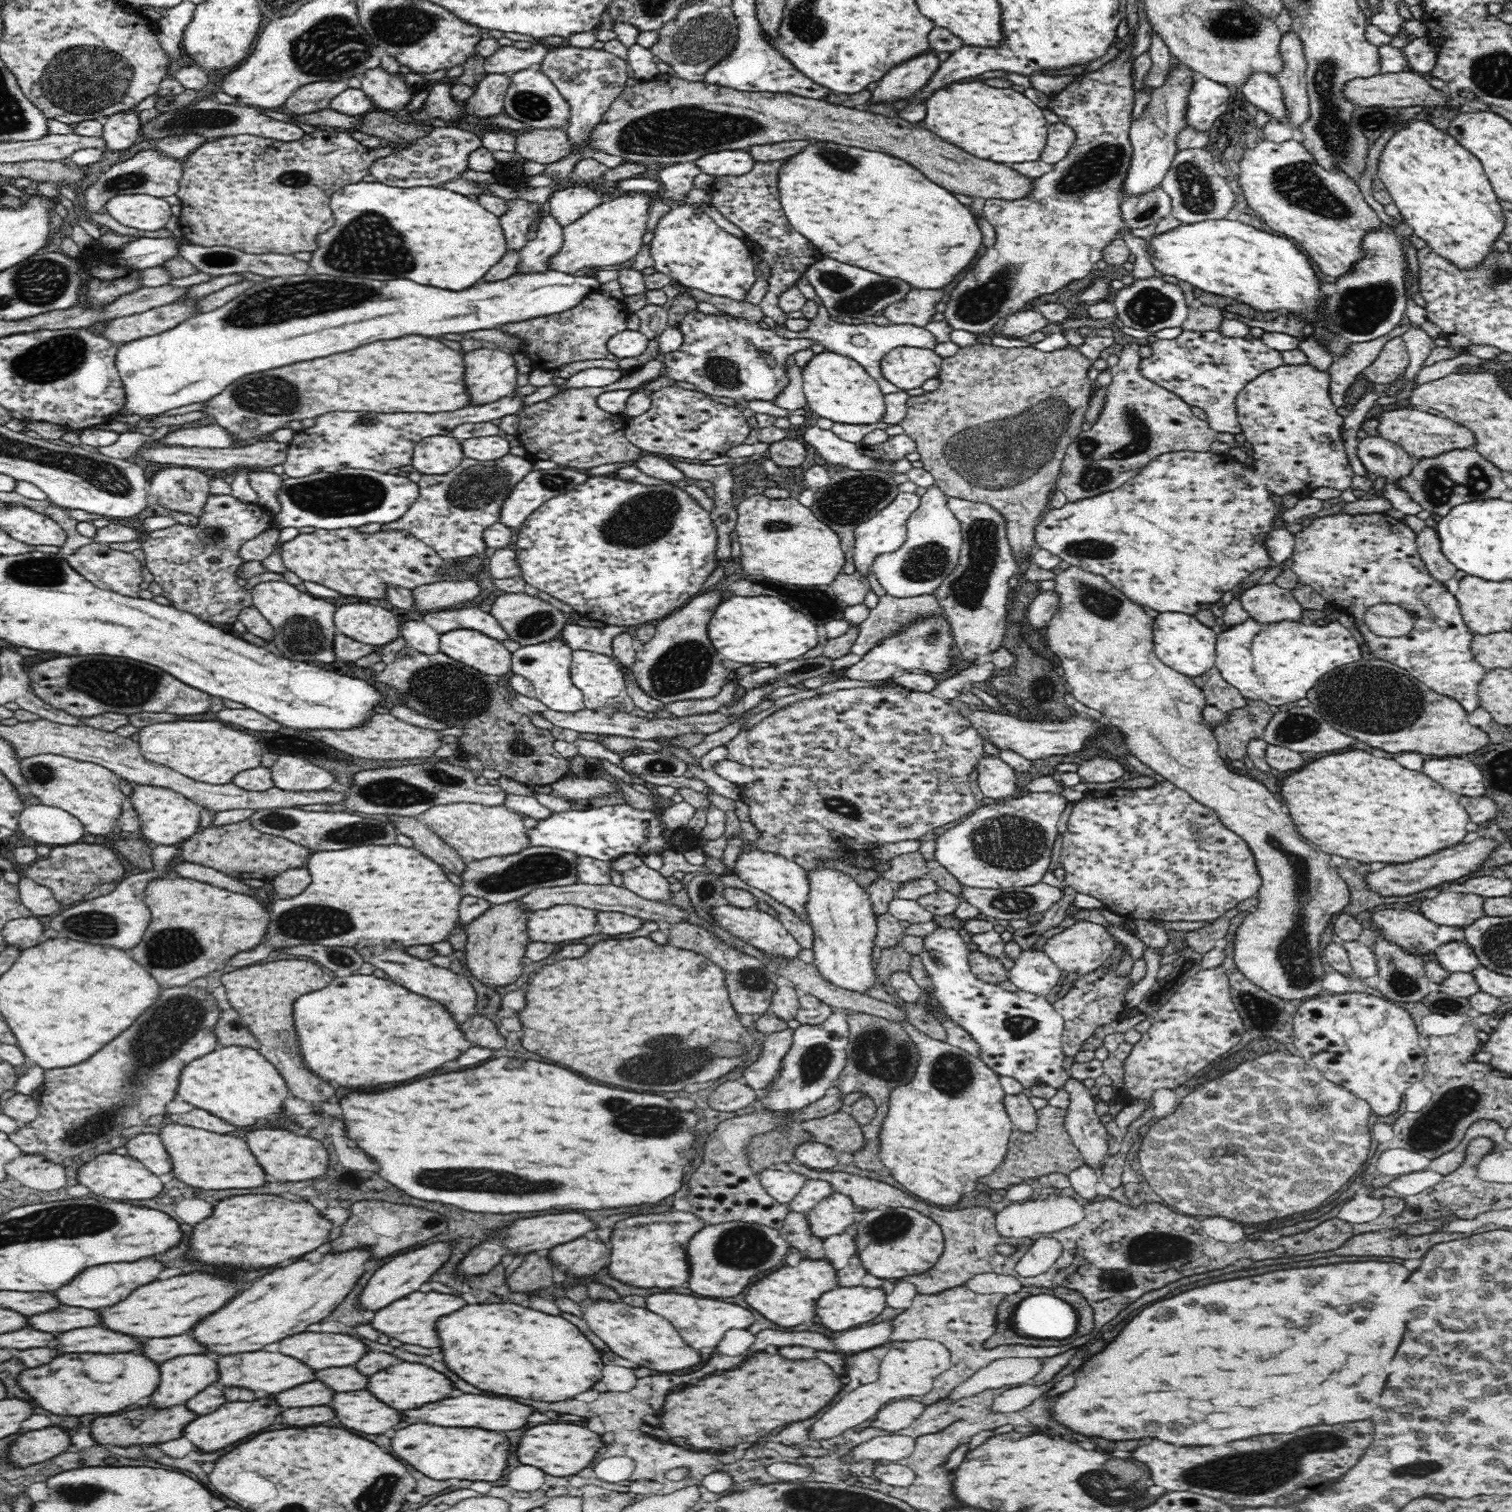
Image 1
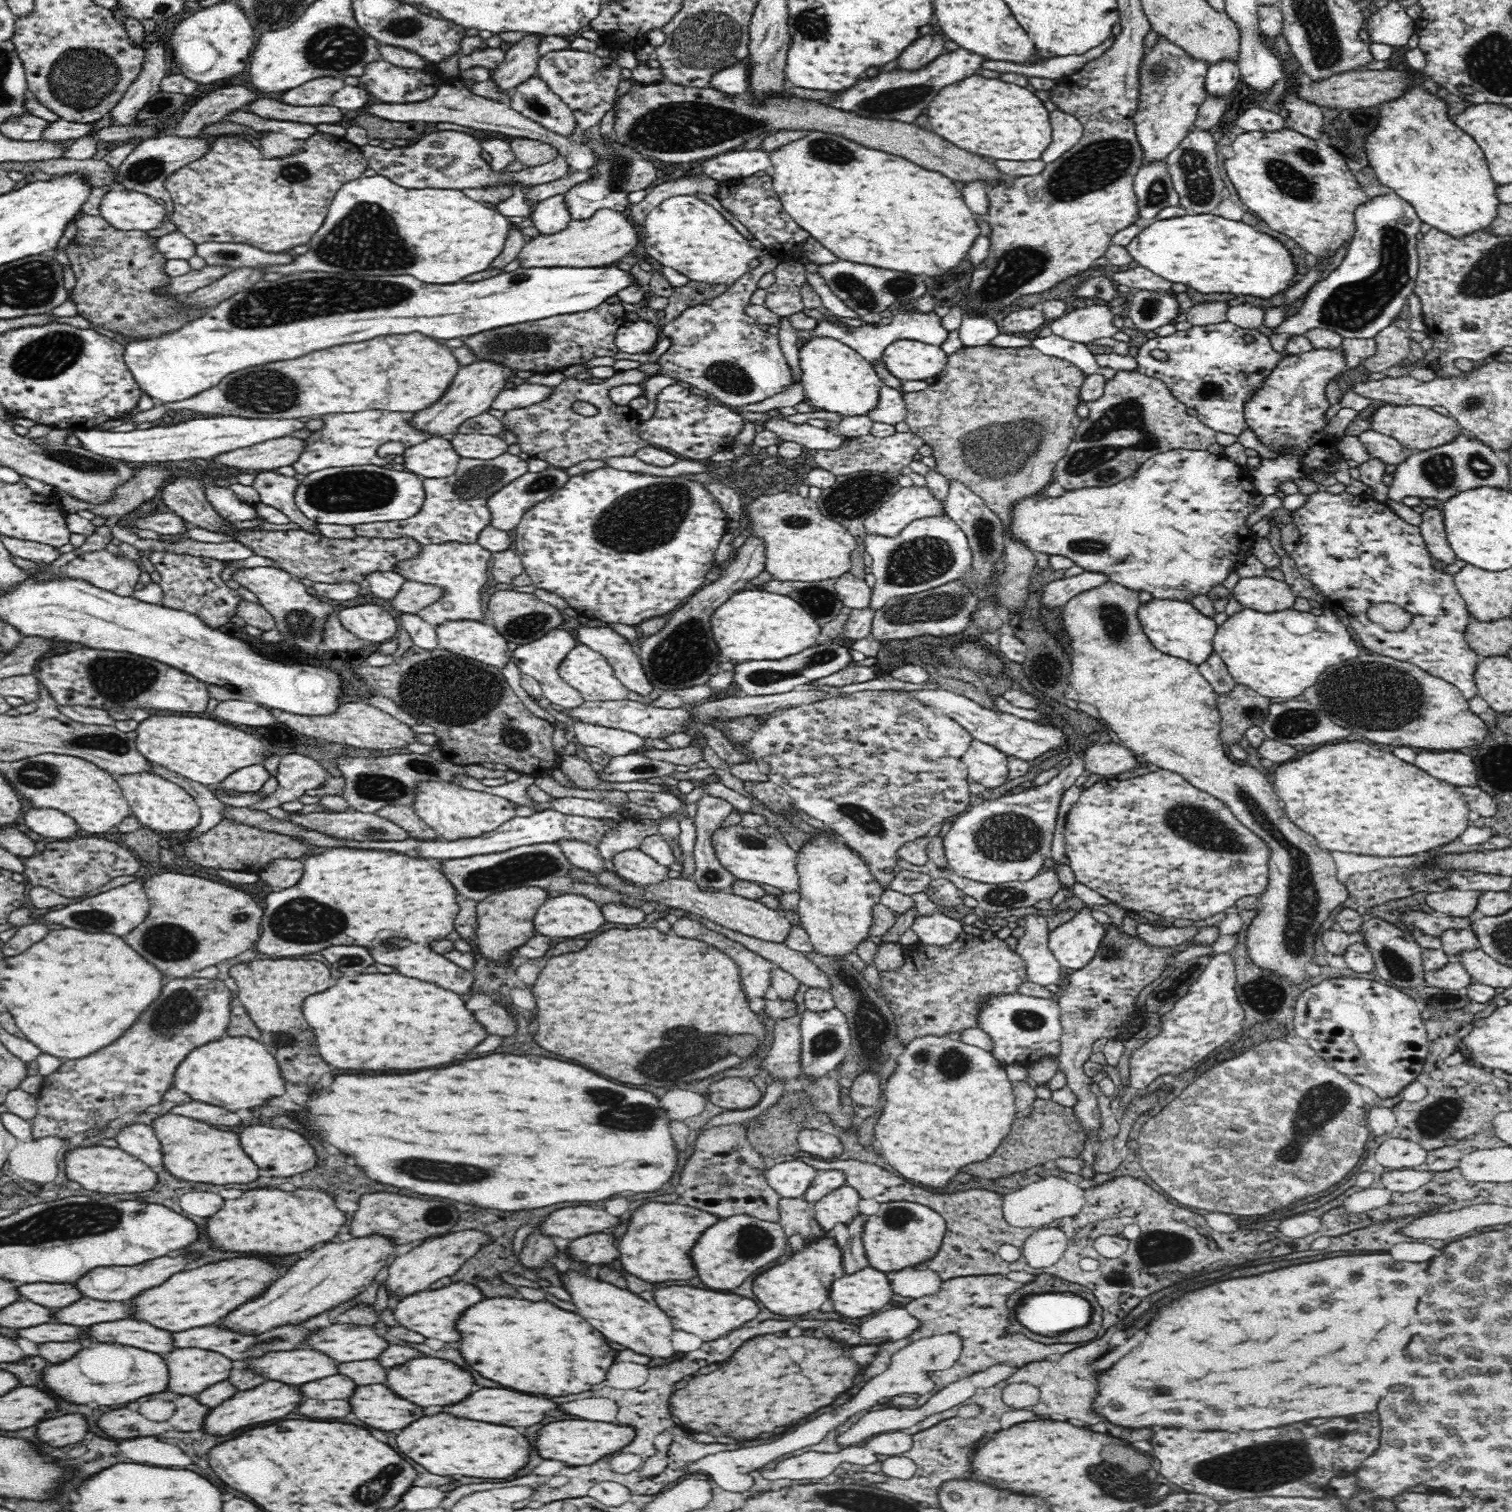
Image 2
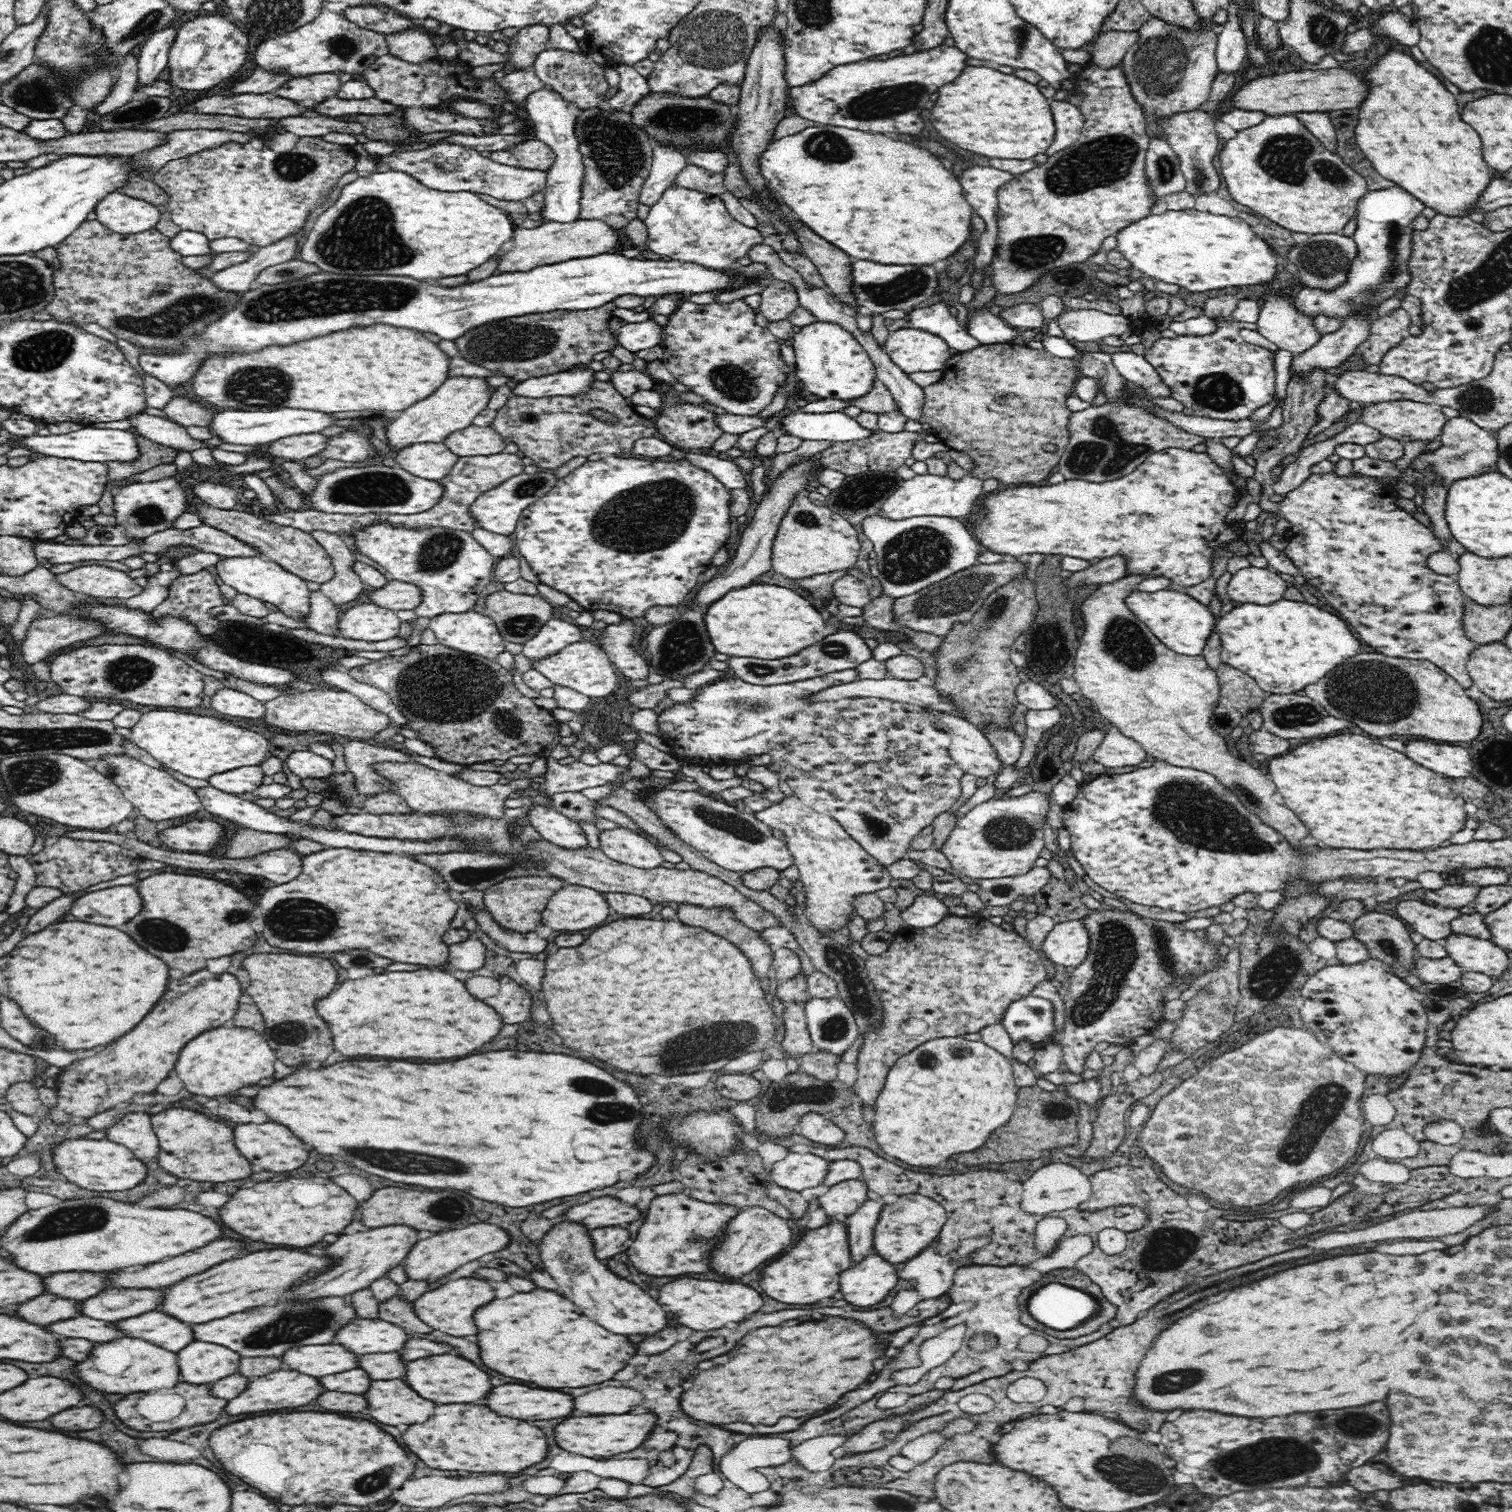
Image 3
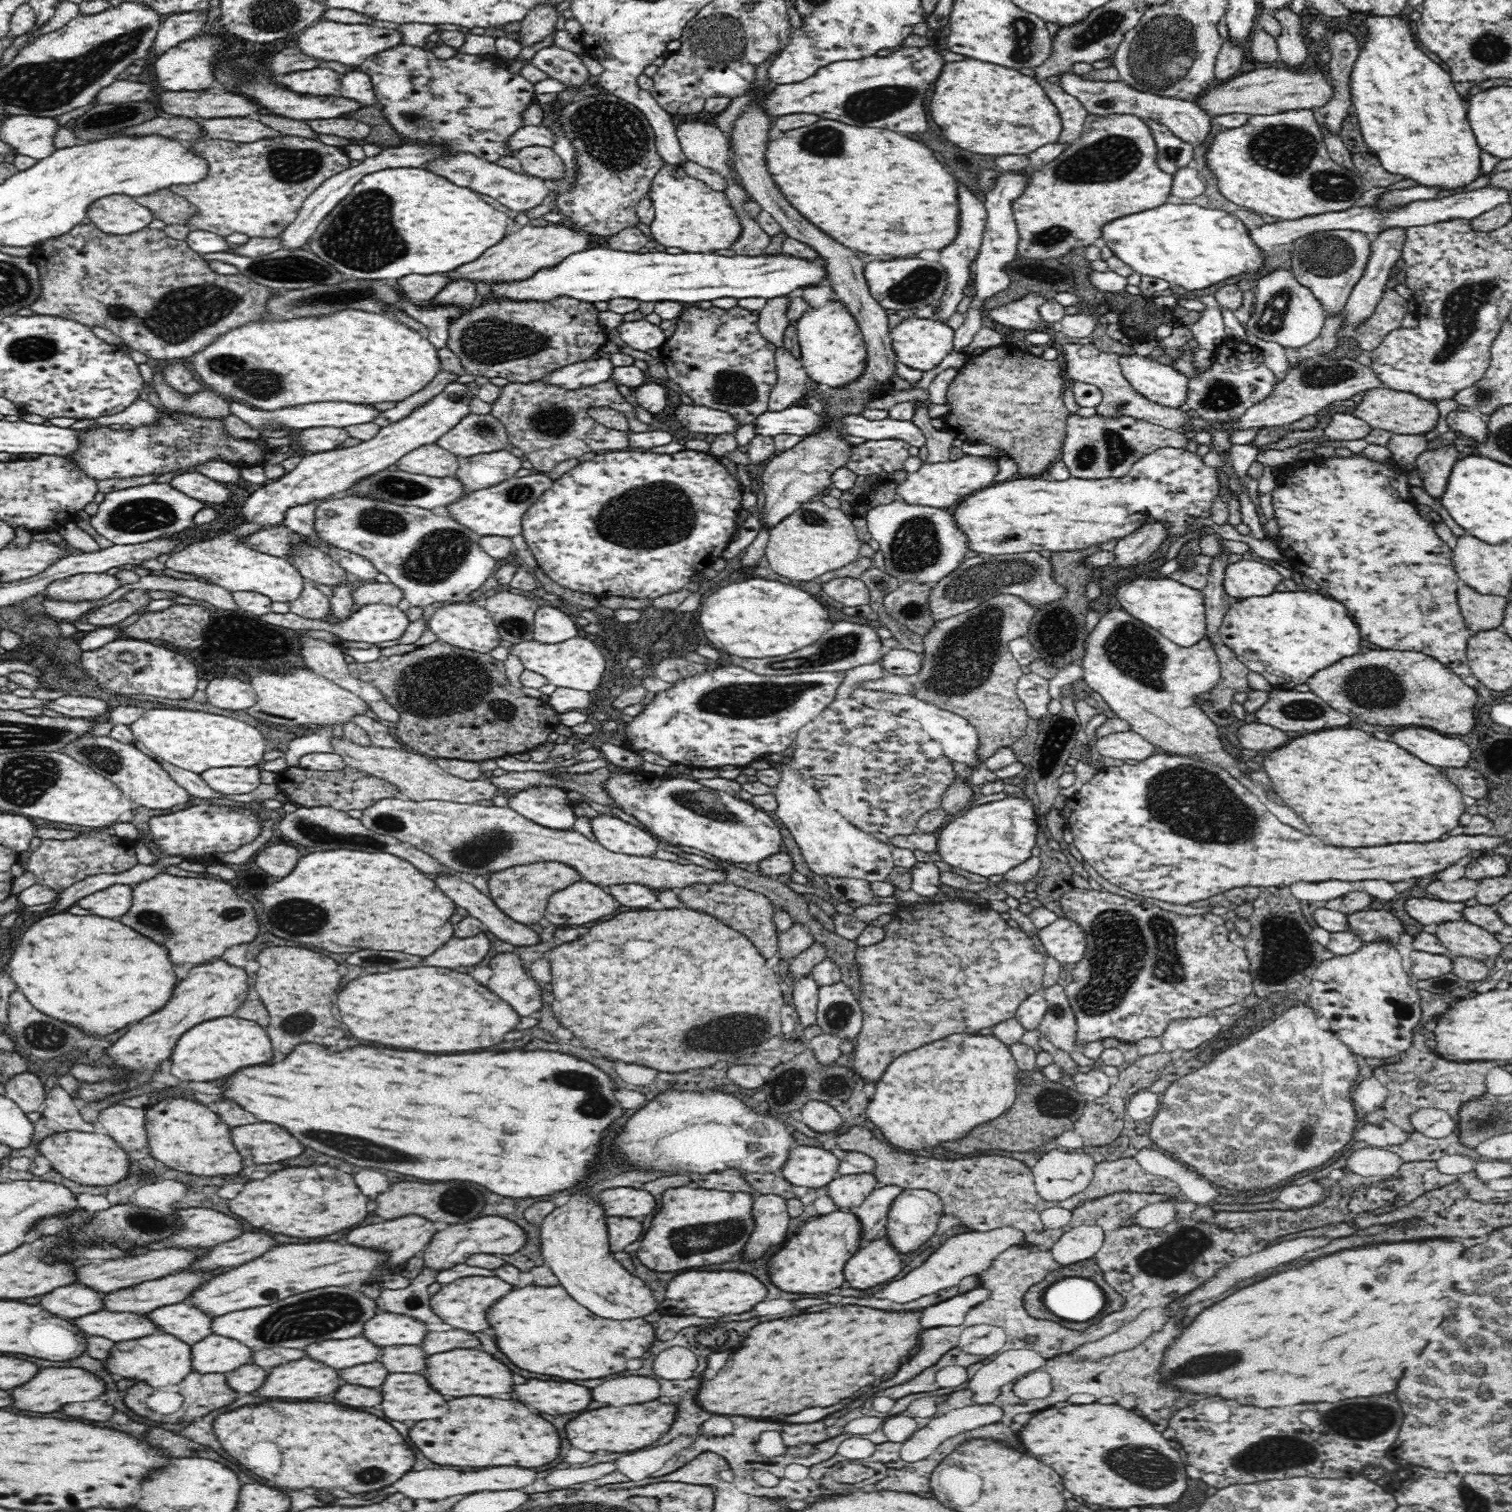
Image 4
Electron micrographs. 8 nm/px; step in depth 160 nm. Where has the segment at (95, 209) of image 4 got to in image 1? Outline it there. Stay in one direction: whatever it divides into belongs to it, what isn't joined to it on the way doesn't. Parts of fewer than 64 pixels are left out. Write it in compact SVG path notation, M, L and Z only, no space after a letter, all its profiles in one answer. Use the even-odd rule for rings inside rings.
M118 194L108 201L108 214L120 224L138 230L160 230L173 216L166 200L147 194Z

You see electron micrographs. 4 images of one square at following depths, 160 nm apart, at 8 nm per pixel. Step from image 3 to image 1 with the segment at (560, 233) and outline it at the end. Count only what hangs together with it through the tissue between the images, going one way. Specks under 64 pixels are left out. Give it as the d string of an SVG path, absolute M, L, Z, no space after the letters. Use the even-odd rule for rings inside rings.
M619 191L616 197L602 202L584 217L563 227L563 244L552 258L548 258L548 265L566 274L582 274L602 269L604 266L622 264L634 258L644 244L642 238L648 230L646 223L654 204L655 198L645 193L630 194Z

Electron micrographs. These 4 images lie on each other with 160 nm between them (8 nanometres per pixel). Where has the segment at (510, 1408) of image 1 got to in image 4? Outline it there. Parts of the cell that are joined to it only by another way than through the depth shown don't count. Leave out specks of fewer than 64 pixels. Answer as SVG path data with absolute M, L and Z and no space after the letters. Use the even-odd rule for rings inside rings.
M528 1380L526 1384L516 1384L512 1388L510 1398L532 1406L540 1414L570 1414L584 1410L590 1402L590 1390L584 1386L576 1386L574 1382L542 1382Z

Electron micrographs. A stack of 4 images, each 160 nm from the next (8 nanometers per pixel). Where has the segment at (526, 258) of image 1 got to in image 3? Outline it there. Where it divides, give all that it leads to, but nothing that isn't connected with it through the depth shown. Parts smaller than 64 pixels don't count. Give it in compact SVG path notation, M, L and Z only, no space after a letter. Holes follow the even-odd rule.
M549 88L532 92L520 107L524 110L522 115L530 122L530 130L535 138L544 142L556 154L552 166L546 171L544 208L539 218L545 222L575 222L579 220L581 188L585 173L583 155L580 153L574 129L577 118L570 112L561 94Z

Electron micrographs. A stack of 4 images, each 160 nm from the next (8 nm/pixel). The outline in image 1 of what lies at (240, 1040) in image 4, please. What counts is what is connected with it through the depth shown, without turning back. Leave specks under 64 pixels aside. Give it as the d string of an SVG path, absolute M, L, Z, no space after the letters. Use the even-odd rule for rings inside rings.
M250 1047L216 1048L184 1066L178 1078L177 1094L184 1102L210 1112L232 1126L254 1126L260 1118L280 1114L288 1088L276 1067Z

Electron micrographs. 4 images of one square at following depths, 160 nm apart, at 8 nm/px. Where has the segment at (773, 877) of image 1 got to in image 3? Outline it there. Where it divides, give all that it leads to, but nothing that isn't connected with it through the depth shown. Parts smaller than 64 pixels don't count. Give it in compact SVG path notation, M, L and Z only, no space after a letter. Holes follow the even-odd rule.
M662 789L662 792L656 792L654 794L654 802L650 804L650 808L662 818L660 821L669 830L672 830L673 834L680 837L680 840L699 850L704 855L704 858L708 858L708 860L728 870L745 873L756 870L756 868L775 868L785 873L790 866L794 865L794 859L787 846L787 842L779 838L774 838L772 836L772 828L767 823L756 820L752 814L738 812L736 808L732 808L732 806L716 800L716 804L714 804L714 808L716 808L716 822L714 824L704 822L704 798L712 797L714 796L704 796L704 793L701 792L676 792L676 790L672 789Z

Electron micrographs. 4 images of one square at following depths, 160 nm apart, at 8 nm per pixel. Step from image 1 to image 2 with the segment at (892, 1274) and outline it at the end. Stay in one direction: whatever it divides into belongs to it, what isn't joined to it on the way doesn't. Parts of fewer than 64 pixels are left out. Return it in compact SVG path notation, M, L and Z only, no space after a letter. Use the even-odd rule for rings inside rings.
M885 1202L876 1214L866 1216L861 1239L869 1266L886 1273L898 1272L932 1258L940 1250L946 1229L943 1215L923 1203Z

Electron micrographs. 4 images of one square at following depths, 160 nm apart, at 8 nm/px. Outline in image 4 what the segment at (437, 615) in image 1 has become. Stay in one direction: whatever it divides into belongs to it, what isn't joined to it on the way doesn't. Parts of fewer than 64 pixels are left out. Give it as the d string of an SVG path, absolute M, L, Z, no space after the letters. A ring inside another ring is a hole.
M346 494L321 501L316 506L312 530L316 532L317 540L323 542L324 548L326 545L336 546L370 560L380 574L385 574L392 585L400 588L404 599L408 600L411 606L420 608L442 601L444 604L464 602L488 578L493 577L496 568L497 561L478 544L481 536L461 525L456 519L438 516L430 510L424 510L424 507L400 506L399 503L371 498L366 494Z

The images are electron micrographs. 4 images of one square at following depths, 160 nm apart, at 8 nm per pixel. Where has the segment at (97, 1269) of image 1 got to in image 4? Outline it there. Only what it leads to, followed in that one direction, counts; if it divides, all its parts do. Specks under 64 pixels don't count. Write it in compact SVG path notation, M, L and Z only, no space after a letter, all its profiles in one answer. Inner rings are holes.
M246 1232L240 1238L234 1238L232 1242L222 1242L210 1248L210 1252L196 1258L186 1272L196 1272L196 1270L206 1272L206 1270L216 1270L226 1266L240 1266L262 1256L272 1246L276 1246L276 1240L270 1234Z

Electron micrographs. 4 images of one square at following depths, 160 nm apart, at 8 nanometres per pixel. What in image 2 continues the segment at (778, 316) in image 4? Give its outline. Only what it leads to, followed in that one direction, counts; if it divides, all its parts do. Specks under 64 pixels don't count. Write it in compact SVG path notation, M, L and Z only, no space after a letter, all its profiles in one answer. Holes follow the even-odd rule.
M796 260L784 262L773 272L777 279L767 288L763 304L779 317L790 317L806 309L801 295L801 286L806 281L805 265Z

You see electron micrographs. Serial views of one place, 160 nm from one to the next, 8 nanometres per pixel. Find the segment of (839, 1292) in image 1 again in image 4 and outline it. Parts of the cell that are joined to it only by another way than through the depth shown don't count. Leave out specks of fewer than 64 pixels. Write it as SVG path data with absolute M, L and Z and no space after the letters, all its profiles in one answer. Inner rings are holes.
M878 1238L866 1241L862 1250L856 1252L844 1268L844 1276L852 1288L868 1290L892 1281L902 1272L904 1264L900 1253L887 1239Z

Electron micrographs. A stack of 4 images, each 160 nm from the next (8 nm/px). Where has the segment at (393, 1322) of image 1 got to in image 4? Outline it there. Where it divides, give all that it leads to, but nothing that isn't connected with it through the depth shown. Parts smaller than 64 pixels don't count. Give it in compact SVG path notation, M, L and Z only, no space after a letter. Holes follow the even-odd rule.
M496 1275L484 1276L466 1276L458 1278L453 1282L441 1286L438 1292L431 1295L430 1309L436 1313L442 1320L446 1321L451 1328L459 1328L460 1330L468 1330L468 1332L480 1332L488 1328L488 1320L486 1320L486 1310L500 1300L502 1296L506 1296L512 1290L510 1284L506 1284L500 1277Z

